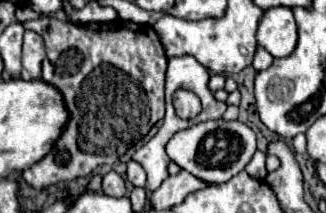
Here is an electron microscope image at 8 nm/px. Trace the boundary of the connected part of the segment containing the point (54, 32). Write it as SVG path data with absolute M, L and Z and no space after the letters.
M41 16L37 20L25 22L23 26L27 30L35 30L45 40L47 60L43 64L41 80L61 92L65 108L69 112L69 120L51 152L31 168L23 170L23 178L27 184L31 184L33 188L41 188L63 180L75 180L79 176L89 176L97 166L113 164L115 156L123 156L159 120L163 120L167 54L163 52L163 44L151 26L137 26L125 20L75 26L71 22L61 22L53 16Z

